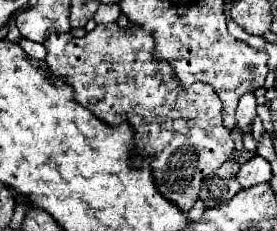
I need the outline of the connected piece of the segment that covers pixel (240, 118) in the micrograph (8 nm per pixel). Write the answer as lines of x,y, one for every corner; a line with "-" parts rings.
243,93
239,97
239,103
237,103
237,125
239,125
239,129
243,133
247,131
247,125
253,123
255,107
257,107
257,99
255,99
253,93

